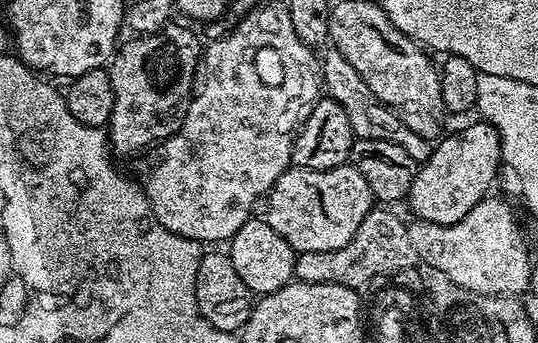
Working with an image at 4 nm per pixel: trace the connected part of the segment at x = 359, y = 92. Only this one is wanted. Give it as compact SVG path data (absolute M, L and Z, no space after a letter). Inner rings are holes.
M332 49L326 51L325 59L323 55L319 63L323 87L328 98L343 105L343 113L347 113L347 121L351 121L354 136L359 139L391 141L391 145L399 145L408 156L414 158L418 165L429 160L434 144L428 139L419 137L419 133L413 132L412 129L407 129L407 125L403 125L403 121L399 121L399 117L391 108L377 100L375 93L371 93L371 89L367 89L367 81L363 81L363 77L359 77L359 73L355 73L355 69L347 62L347 57L343 57L343 53Z

